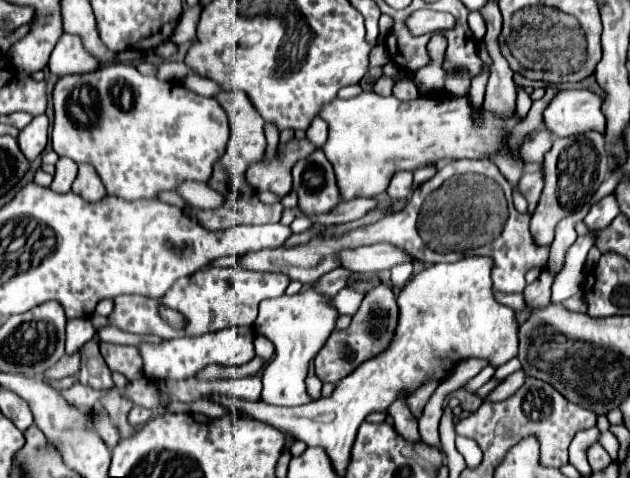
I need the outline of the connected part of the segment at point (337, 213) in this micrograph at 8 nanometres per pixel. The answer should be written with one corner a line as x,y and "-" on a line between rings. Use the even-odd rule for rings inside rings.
357,197
357,199
351,199
347,203
341,203
339,207
335,207
331,213
327,213
323,217
311,217
311,221
313,223
347,223
347,221
363,217
375,205
377,205
377,199

